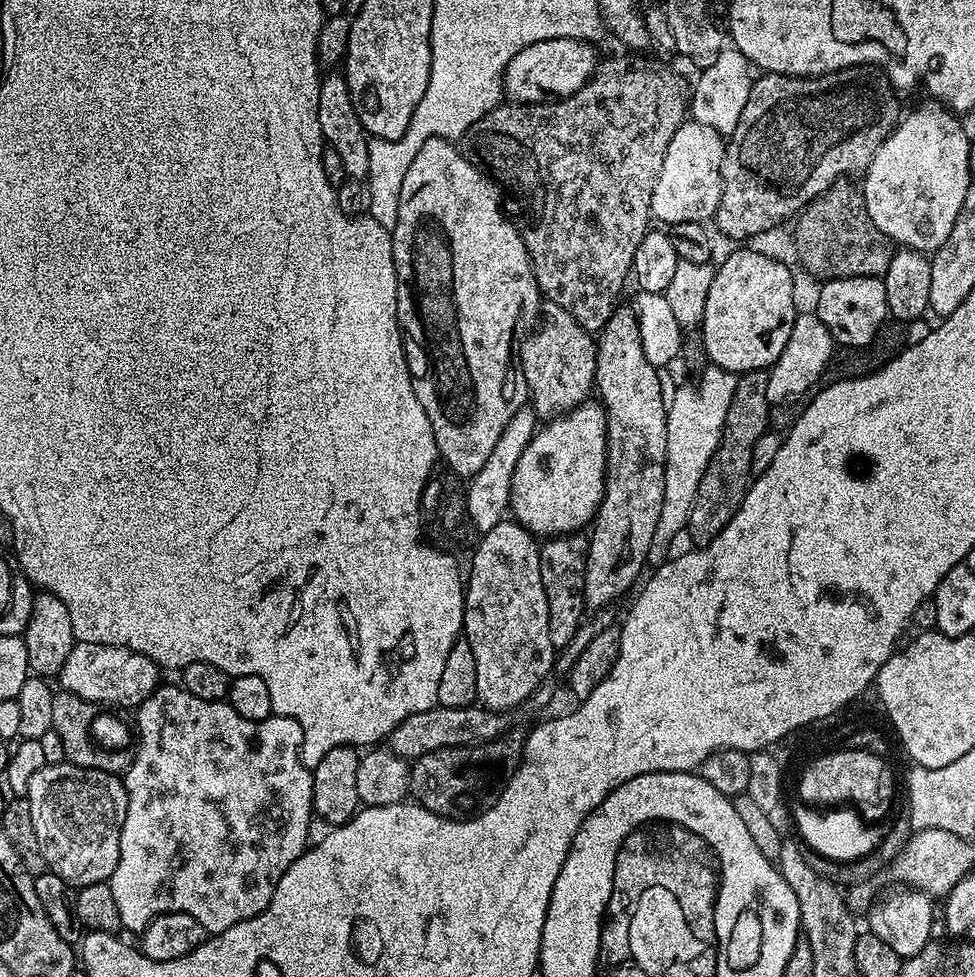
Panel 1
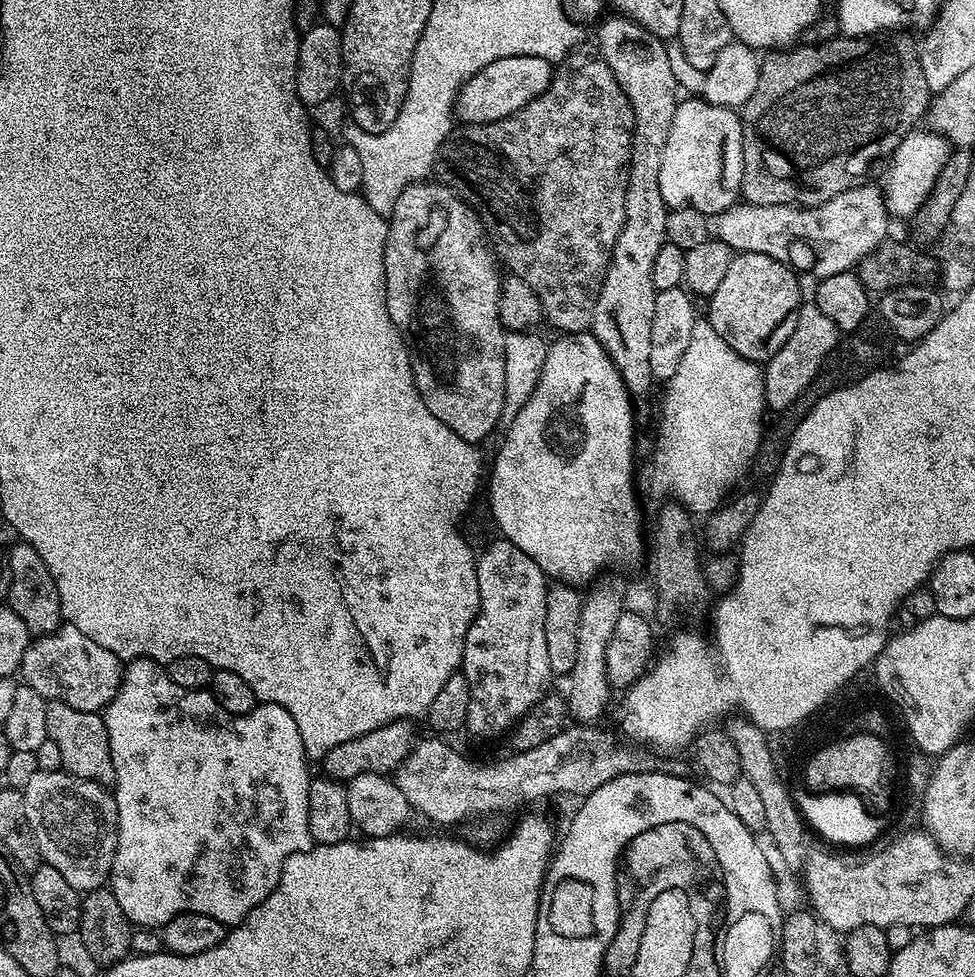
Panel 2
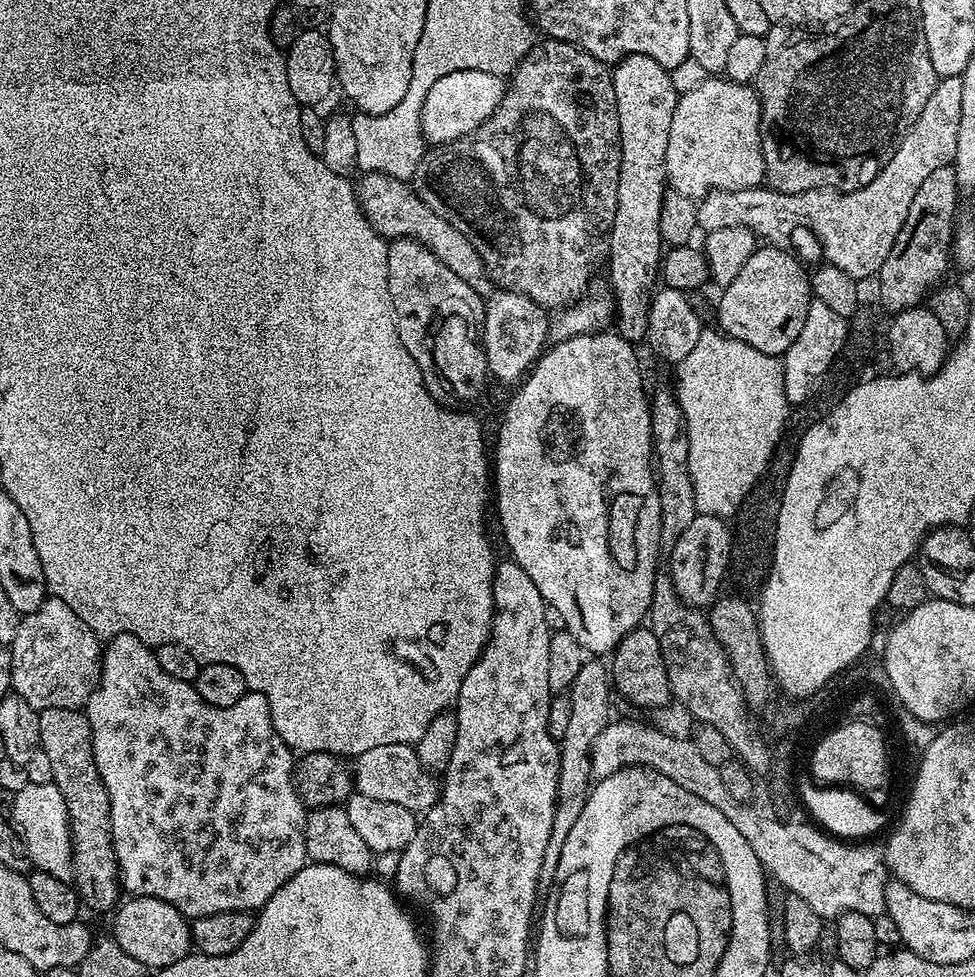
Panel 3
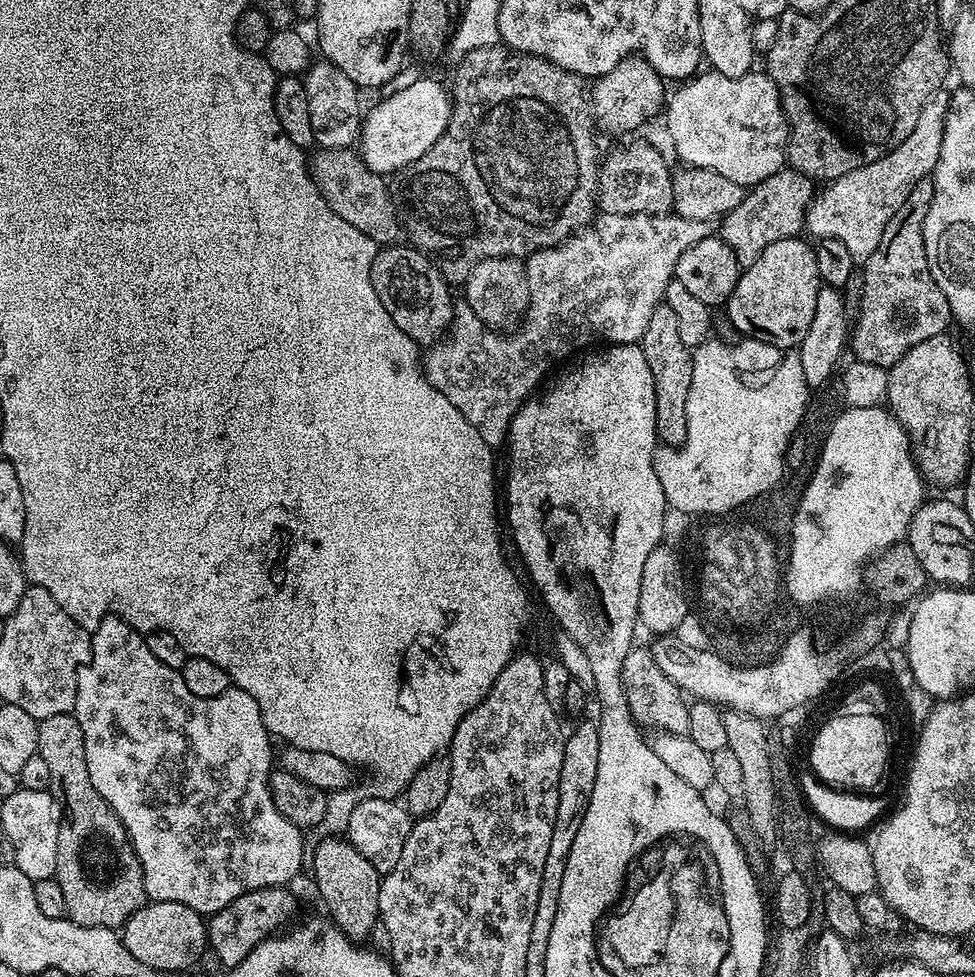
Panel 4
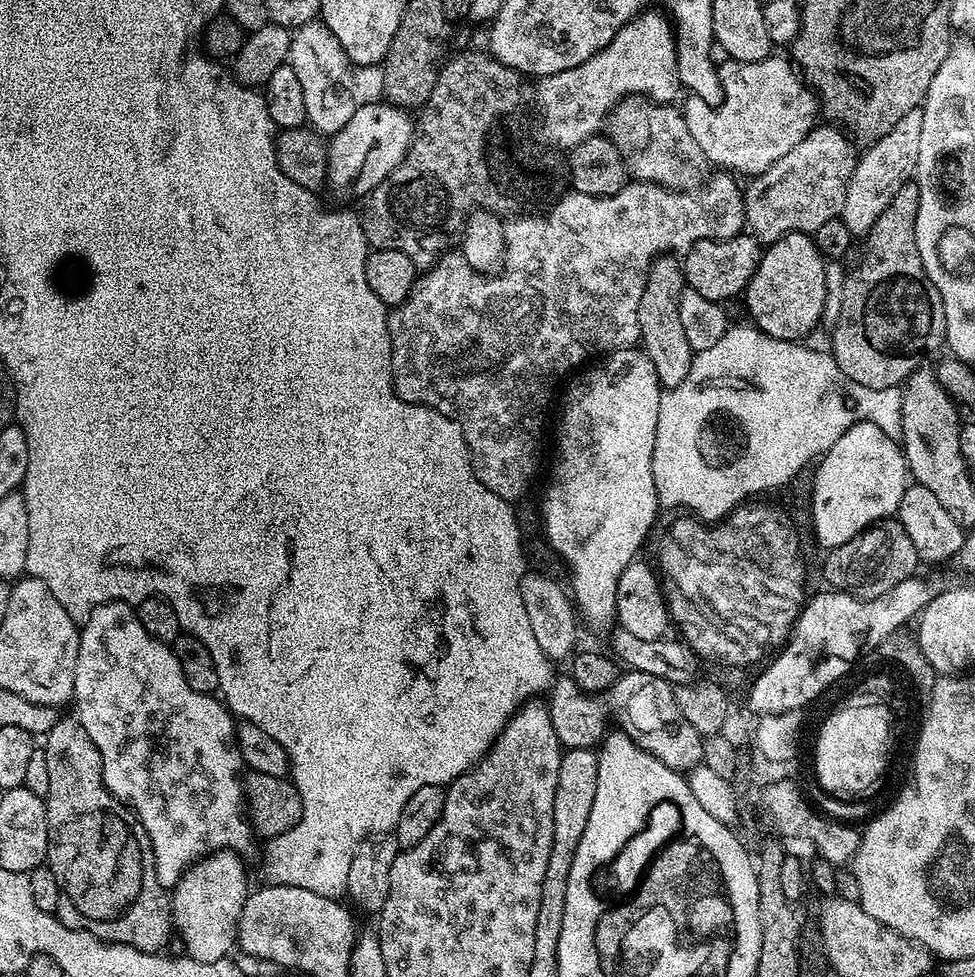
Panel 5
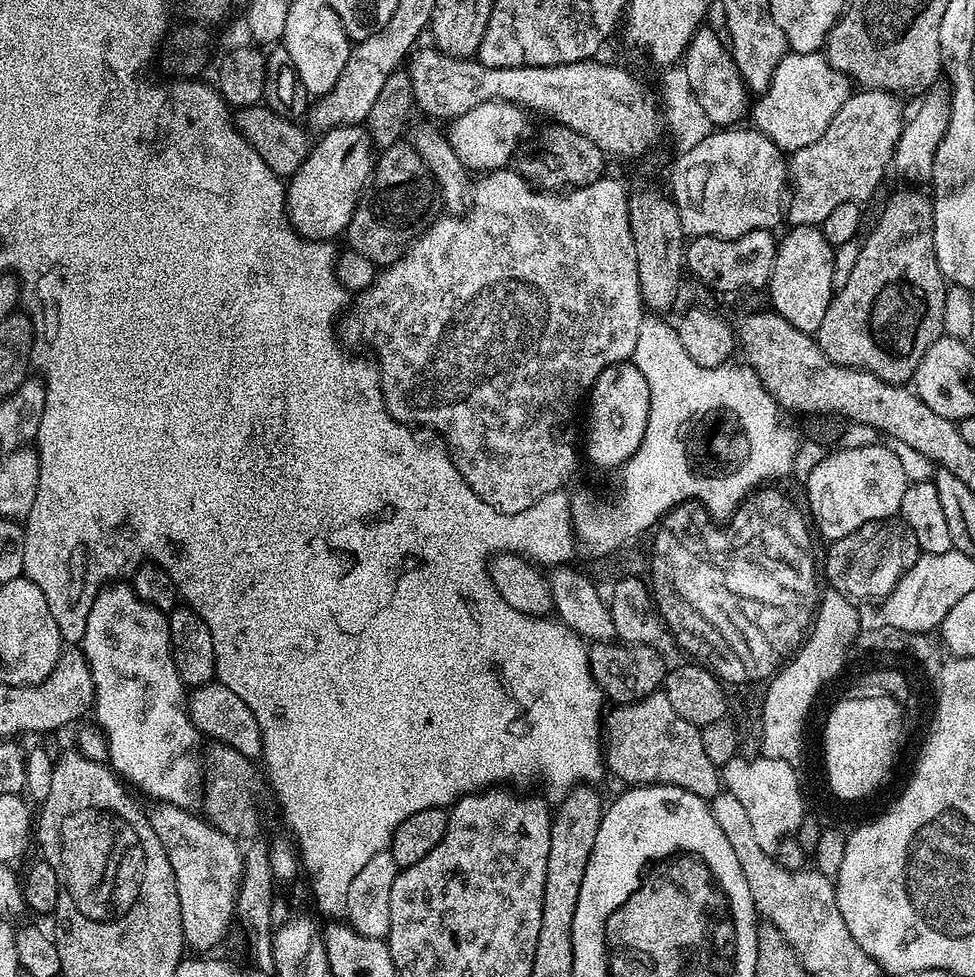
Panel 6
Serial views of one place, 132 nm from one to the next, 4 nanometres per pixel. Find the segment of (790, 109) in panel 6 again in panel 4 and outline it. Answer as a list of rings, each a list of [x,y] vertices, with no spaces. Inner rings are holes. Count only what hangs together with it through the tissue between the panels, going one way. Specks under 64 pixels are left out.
[[[711,70],[701,71],[691,80],[681,83],[676,93],[671,93],[666,104],[666,116],[668,112],[668,136],[672,139],[672,148],[680,155],[680,164],[689,168],[705,168],[714,170],[714,174],[722,174],[722,178],[730,178],[730,182],[738,182],[745,190],[761,184],[766,178],[770,178],[775,172],[781,171],[786,164],[788,151],[788,119],[784,116],[784,108],[780,104],[780,95],[774,86],[774,82],[768,77],[767,71],[753,70],[747,72],[742,78],[726,78],[726,74],[718,74]]]

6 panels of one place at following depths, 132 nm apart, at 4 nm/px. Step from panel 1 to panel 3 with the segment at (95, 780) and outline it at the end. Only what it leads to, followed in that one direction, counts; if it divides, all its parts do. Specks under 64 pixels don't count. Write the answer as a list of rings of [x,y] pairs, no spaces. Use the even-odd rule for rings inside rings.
[[[30,784],[22,786],[22,790],[14,793],[12,807],[14,830],[22,838],[26,846],[26,854],[30,858],[33,869],[46,874],[54,874],[54,878],[71,881],[72,875],[72,831],[66,810],[66,798],[62,798],[62,790],[56,784]]]

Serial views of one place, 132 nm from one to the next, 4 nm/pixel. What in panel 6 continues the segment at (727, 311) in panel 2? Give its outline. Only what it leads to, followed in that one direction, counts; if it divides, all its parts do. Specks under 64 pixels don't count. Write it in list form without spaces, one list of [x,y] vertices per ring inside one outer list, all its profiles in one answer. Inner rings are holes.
[[[797,224],[779,237],[774,258],[774,270],[768,279],[766,295],[772,299],[771,311],[777,312],[790,326],[814,334],[826,318],[826,310],[834,295],[834,245],[826,242],[823,227],[814,224]]]

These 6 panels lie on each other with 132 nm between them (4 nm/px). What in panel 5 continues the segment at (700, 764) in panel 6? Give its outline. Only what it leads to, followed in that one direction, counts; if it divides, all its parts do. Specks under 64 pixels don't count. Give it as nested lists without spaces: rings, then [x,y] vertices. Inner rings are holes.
[[[625,671],[623,674],[617,675],[614,683],[605,692],[599,694],[584,692],[574,682],[571,674],[557,675],[552,681],[552,687],[546,693],[546,703],[550,714],[550,722],[554,726],[554,734],[558,734],[561,745],[565,749],[595,749],[609,731],[608,720],[613,720],[616,723],[613,725],[619,731],[625,732],[642,750],[646,750],[651,756],[658,758],[658,762],[670,766],[678,773],[687,774],[703,761],[704,737],[698,734],[698,730],[694,730],[694,726],[690,726],[690,722],[686,722],[682,710],[678,710],[673,685],[662,678],[654,678],[654,674]]]

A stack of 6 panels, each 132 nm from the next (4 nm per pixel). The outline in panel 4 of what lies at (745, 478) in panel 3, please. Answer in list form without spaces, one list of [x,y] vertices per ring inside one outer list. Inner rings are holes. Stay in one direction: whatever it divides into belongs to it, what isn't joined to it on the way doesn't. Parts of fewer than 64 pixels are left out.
[[[712,338],[692,353],[694,378],[690,378],[690,398],[686,402],[686,442],[677,449],[660,446],[652,453],[652,465],[662,482],[664,499],[669,509],[689,512],[691,516],[698,511],[706,517],[713,518],[722,510],[732,511],[742,502],[748,502],[748,497],[768,488],[768,485],[773,484],[776,477],[782,474],[782,456],[787,453],[789,435],[793,432],[793,425],[797,424],[797,416],[800,416],[801,404],[804,403],[807,393],[808,382],[803,374],[800,353],[796,350],[770,346],[761,340],[740,338],[737,341],[737,344],[723,344],[722,341]]]

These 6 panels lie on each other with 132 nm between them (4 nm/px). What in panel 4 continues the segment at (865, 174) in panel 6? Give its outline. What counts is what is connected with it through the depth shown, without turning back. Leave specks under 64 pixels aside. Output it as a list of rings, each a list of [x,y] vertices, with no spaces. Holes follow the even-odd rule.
[[[788,166],[775,172],[774,175],[766,178],[761,184],[755,185],[751,190],[745,191],[742,202],[738,202],[738,206],[734,206],[734,210],[730,210],[723,216],[718,224],[718,235],[726,242],[726,246],[730,246],[730,250],[734,250],[734,258],[740,263],[741,269],[749,268],[758,258],[758,254],[762,254],[762,250],[766,250],[766,246],[791,236],[799,237],[805,231],[804,219],[814,195],[812,188],[814,188],[813,181]]]

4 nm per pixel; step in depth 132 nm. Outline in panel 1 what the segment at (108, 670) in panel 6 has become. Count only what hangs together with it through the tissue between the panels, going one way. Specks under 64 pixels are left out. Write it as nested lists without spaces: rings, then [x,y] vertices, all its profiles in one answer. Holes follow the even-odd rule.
[[[161,683],[152,691],[150,698],[146,698],[140,703],[140,707],[135,709],[136,724],[134,720],[134,732],[138,737],[138,747],[136,748],[136,757],[132,760],[132,765],[128,767],[127,772],[123,773],[124,789],[128,795],[128,805],[126,806],[126,818],[122,826],[122,834],[120,835],[120,853],[118,854],[118,866],[114,866],[114,874],[111,878],[112,893],[114,894],[114,902],[118,905],[118,918],[120,919],[120,927],[126,933],[133,932],[139,934],[143,932],[144,927],[148,925],[156,916],[161,916],[167,912],[181,912],[182,914],[190,914],[190,918],[198,918],[198,922],[202,922],[205,933],[219,934],[230,930],[230,926],[238,926],[238,922],[246,922],[246,918],[254,918],[254,914],[258,914],[262,910],[266,910],[266,906],[270,902],[270,898],[274,898],[274,890],[278,886],[278,882],[282,878],[282,874],[286,874],[286,870],[290,870],[292,863],[298,859],[302,853],[309,847],[308,827],[314,821],[314,813],[312,811],[312,769],[300,757],[300,747],[302,746],[302,726],[299,720],[295,720],[292,716],[283,714],[273,714],[264,720],[251,720],[250,718],[242,718],[242,714],[235,712],[226,702],[215,700],[214,702],[206,702],[202,698],[194,698],[194,694],[190,694],[179,683],[167,684]]]

